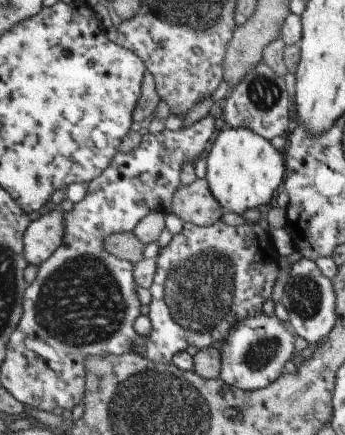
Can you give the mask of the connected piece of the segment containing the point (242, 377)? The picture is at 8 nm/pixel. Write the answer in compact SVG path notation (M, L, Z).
M269 309L241 321L233 327L221 348L221 378L231 387L243 391L257 391L275 383L285 373L287 363L293 361L295 355L295 335L292 331L291 325L283 323Z

